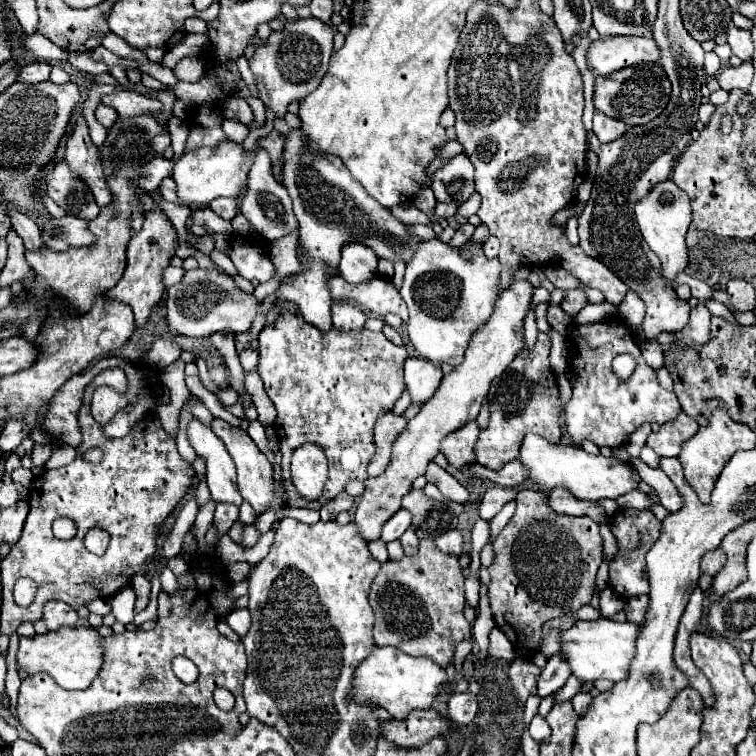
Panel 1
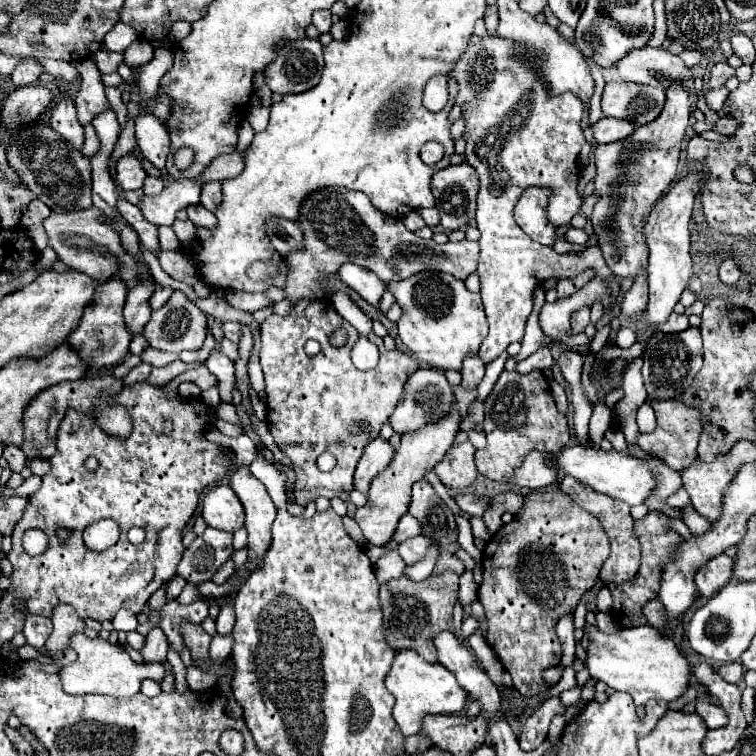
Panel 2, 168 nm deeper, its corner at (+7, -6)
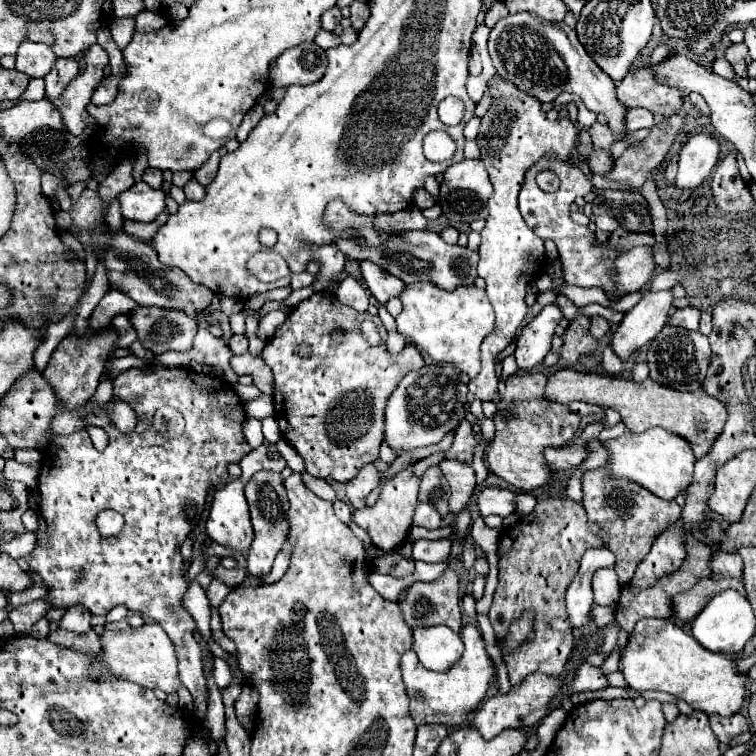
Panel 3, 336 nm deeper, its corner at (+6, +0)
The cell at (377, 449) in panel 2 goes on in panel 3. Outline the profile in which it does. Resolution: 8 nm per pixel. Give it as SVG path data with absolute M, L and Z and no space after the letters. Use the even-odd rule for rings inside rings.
M373 462L367 464L367 466L363 466L363 468L359 470L359 474L345 484L349 504L351 504L353 508L363 508L363 506L365 506L363 498L365 498L371 490L375 490L377 486L381 486L381 476L383 476L383 472L381 472Z

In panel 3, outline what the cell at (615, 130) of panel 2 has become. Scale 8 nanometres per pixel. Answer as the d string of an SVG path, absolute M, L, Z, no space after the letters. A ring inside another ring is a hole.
M629 108L627 110L627 118L625 118L625 130L627 134L639 130L639 128L653 128L655 118L649 110L645 108Z

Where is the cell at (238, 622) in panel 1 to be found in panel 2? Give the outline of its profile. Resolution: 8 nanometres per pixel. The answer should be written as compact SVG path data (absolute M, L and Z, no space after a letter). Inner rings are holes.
M214 636L212 644L210 644L210 658L214 660L216 666L220 666L228 656L230 656L230 648L232 648L234 638L232 636Z

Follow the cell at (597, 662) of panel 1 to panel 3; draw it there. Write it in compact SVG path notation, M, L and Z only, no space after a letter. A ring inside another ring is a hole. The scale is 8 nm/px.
M643 618L637 622L635 630L629 634L625 650L621 652L621 666L631 690L669 692L707 714L731 716L739 712L747 692L747 680L735 670L735 660L705 650L675 622L663 618Z

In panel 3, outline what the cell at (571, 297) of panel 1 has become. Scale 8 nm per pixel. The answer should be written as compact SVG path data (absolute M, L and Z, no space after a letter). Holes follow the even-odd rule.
M595 316L591 318L591 326L589 326L589 334L595 338L595 340L603 340L605 334L609 332L609 322L601 316Z

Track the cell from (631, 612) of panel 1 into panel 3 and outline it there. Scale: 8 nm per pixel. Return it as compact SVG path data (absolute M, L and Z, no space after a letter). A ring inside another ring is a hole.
M699 578L699 582L691 590L675 596L673 616L679 618L679 620L693 620L699 614L699 610L703 610L703 606L715 594L719 594L721 590L727 590L727 588L735 588L741 594L745 594L741 580L719 580L719 582L715 582L711 578Z

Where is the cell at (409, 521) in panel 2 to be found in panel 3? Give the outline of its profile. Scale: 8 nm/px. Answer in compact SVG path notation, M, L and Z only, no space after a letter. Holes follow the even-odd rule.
M417 504L413 514L413 526L423 526L427 530L435 530L441 526L441 516L431 504Z

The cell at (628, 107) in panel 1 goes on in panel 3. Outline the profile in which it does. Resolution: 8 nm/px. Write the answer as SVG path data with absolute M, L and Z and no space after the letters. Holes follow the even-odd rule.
M645 68L627 74L617 86L617 98L627 108L647 108L657 116L673 116L681 108L681 92L661 86Z

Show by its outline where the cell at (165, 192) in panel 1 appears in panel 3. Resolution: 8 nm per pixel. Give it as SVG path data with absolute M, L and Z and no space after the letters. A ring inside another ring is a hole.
M147 168L147 170L143 172L143 182L147 182L151 188L161 188L161 184L163 184L161 170L157 170L157 168Z

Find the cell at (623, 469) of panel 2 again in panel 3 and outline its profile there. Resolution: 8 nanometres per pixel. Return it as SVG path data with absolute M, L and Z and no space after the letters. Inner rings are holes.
M651 428L643 434L625 432L621 438L603 442L603 448L607 450L607 462L603 466L607 478L635 482L665 500L673 500L681 490L691 484L695 456L687 440L673 432L667 432L663 428Z

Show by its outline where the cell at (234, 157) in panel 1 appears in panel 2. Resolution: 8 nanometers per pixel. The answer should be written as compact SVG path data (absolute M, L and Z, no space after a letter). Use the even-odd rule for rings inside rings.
M186 178L182 182L176 180L156 196L142 196L138 208L150 224L172 226L180 208L188 208L200 202L200 190L202 184L192 178Z

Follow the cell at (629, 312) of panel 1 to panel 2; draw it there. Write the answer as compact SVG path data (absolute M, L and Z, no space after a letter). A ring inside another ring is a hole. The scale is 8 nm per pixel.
M642 272L638 276L638 280L634 280L630 292L624 296L624 302L622 302L622 314L626 316L638 316L644 312L648 304L648 274Z

